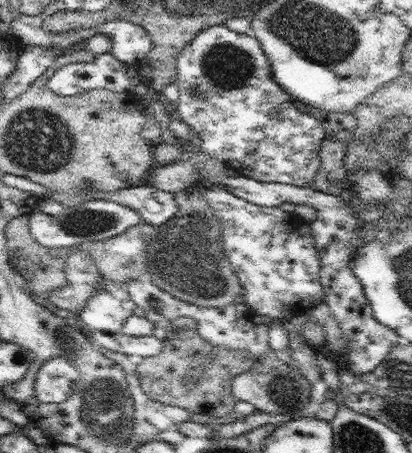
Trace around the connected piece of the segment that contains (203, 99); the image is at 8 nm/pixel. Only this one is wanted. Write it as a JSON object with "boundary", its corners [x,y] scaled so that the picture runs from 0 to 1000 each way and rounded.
{"boundary":[[[522,55],[478,73],[439,110],[425,132],[437,208],[430,249],[490,311],[485,333],[524,349],[563,377],[638,404],[682,404],[721,413],[752,413],[777,364],[777,325],[789,285],[847,285],[852,307],[864,302],[864,272],[779,276],[745,249],[726,249],[706,214],[687,192],[660,174],[660,152],[631,91],[612,75],[573,73],[546,57]]]}

